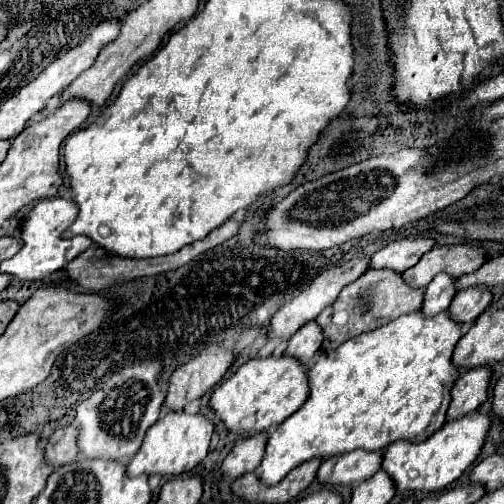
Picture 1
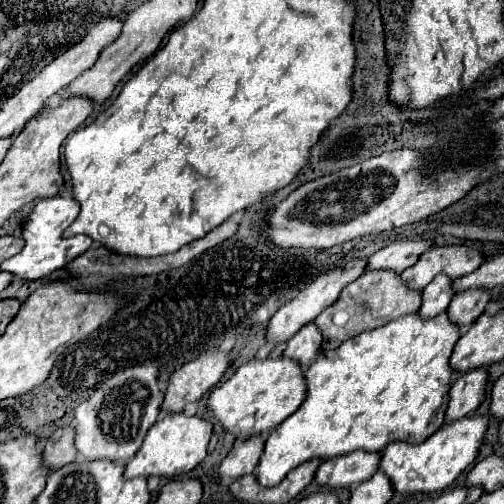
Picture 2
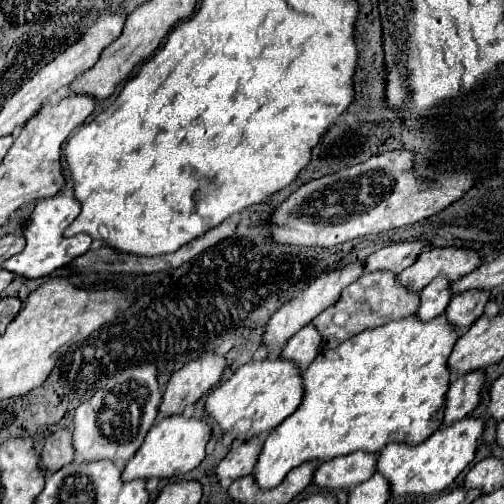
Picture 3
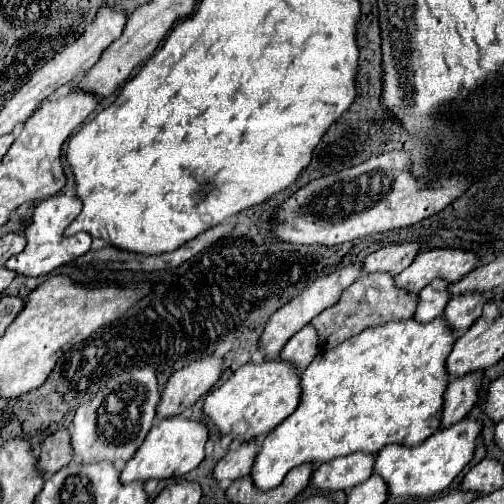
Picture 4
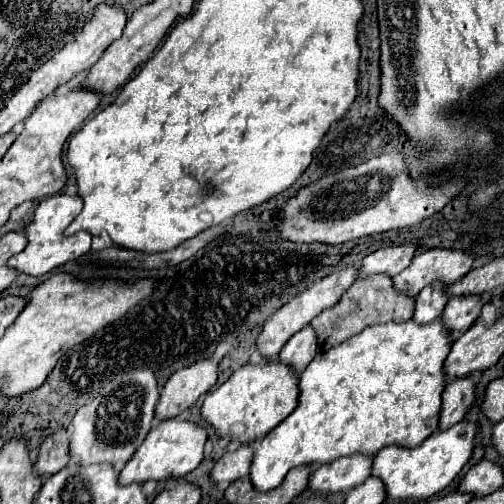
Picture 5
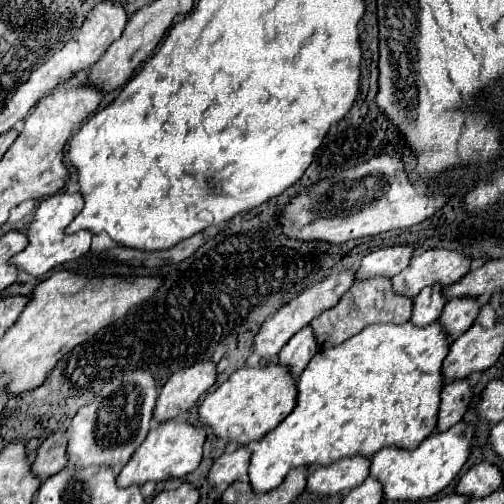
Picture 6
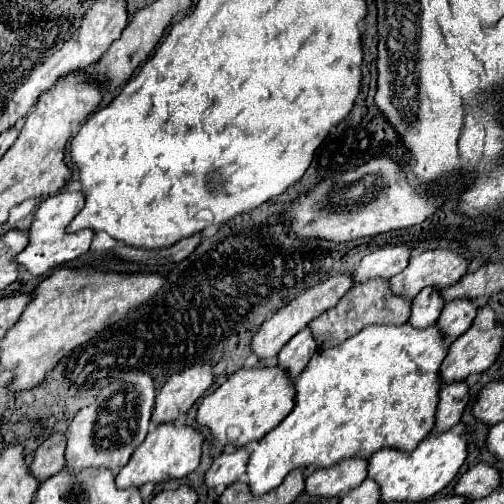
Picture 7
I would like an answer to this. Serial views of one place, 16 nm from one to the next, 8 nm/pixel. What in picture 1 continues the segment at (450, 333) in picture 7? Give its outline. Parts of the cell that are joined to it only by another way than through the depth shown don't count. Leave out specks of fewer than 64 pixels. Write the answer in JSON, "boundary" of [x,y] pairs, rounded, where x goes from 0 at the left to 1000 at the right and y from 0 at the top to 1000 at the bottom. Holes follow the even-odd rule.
{"boundary":[[[925,571],[921,579],[909,579],[889,611],[893,631],[909,643],[937,643],[972,603],[976,583],[968,571]]]}

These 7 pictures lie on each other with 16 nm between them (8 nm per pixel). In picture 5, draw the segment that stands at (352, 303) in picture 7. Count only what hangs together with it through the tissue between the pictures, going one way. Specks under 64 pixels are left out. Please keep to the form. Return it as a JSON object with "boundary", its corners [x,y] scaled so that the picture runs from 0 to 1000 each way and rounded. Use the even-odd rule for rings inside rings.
{"boundary":[[[730,548],[730,552],[710,552],[675,591],[675,599],[651,615],[643,615],[635,627],[627,627],[615,647],[623,651],[631,667],[635,690],[651,694],[663,690],[667,683],[679,683],[683,675],[698,671],[702,663],[718,659],[726,647],[738,643],[762,643],[762,639],[806,639],[817,631],[817,611],[821,611],[821,591],[810,591],[778,571],[778,552],[774,548]]]}

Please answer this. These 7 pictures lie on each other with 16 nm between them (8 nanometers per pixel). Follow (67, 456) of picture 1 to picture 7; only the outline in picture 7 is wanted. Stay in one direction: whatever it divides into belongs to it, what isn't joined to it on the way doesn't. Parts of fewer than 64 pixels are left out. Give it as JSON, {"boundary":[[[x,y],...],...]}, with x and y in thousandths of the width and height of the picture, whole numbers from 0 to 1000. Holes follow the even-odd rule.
{"boundary":[[[107,861],[75,885],[67,913],[60,921],[60,940],[71,952],[87,956],[123,929],[127,929],[127,861]]]}

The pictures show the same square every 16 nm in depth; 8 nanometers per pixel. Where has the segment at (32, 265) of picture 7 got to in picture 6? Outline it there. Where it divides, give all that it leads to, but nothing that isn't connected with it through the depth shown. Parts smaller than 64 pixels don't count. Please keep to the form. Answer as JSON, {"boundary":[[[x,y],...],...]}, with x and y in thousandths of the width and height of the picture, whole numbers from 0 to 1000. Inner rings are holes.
{"boundary":[[[115,381],[107,389],[95,389],[79,401],[79,409],[67,421],[67,437],[56,452],[56,488],[32,504],[24,512],[24,524],[32,524],[36,532],[52,536],[63,548],[87,548],[99,536],[159,512],[163,504],[171,504],[179,496],[179,480],[183,480],[183,460],[179,456],[159,456],[151,464],[131,464],[131,448],[147,437],[147,429],[163,417],[167,409],[167,393],[159,389],[159,381]]]}

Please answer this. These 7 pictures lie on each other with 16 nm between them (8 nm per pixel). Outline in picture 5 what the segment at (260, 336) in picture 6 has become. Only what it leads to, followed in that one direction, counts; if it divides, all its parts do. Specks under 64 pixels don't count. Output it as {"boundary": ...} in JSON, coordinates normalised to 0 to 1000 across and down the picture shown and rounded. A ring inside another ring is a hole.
{"boundary":[[[687,532],[687,536],[671,540],[671,544],[659,544],[659,548],[639,552],[635,560],[619,563],[619,571],[607,571],[595,587],[587,587],[583,595],[575,595],[571,603],[563,603],[563,611],[556,611],[544,627],[536,627],[536,631],[524,639],[520,659],[516,659],[512,671],[508,671],[508,690],[512,690],[512,698],[520,702],[520,710],[528,710],[528,714],[532,714],[532,710],[544,710],[544,706],[560,694],[560,687],[563,687],[591,655],[599,655],[603,647],[611,647],[615,635],[627,631],[627,627],[631,627],[635,619],[643,619],[647,611],[659,611],[659,607],[675,595],[675,587],[706,560],[706,552],[710,552],[710,536],[706,536],[706,532]]]}

